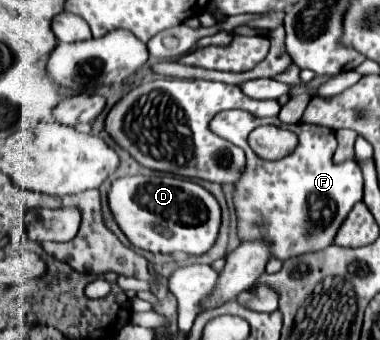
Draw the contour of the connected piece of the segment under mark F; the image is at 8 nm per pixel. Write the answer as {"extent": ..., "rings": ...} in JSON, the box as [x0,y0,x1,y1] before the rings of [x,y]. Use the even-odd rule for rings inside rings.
{"extent":[211,110,363,262],"rings":[[[225,110],[211,120],[211,130],[221,138],[243,148],[247,154],[247,166],[233,190],[233,208],[237,216],[239,242],[251,242],[253,238],[263,238],[263,242],[271,242],[271,256],[281,262],[285,262],[287,258],[295,258],[299,254],[323,250],[333,244],[337,230],[347,218],[347,214],[351,212],[353,204],[363,198],[363,176],[361,176],[361,168],[353,160],[341,164],[333,162],[337,140],[331,128],[319,124],[283,124],[279,122],[279,118],[257,118],[245,110]],[[259,124],[273,124],[279,128],[287,128],[297,134],[299,144],[289,156],[281,160],[263,160],[247,144],[247,136]]]}

